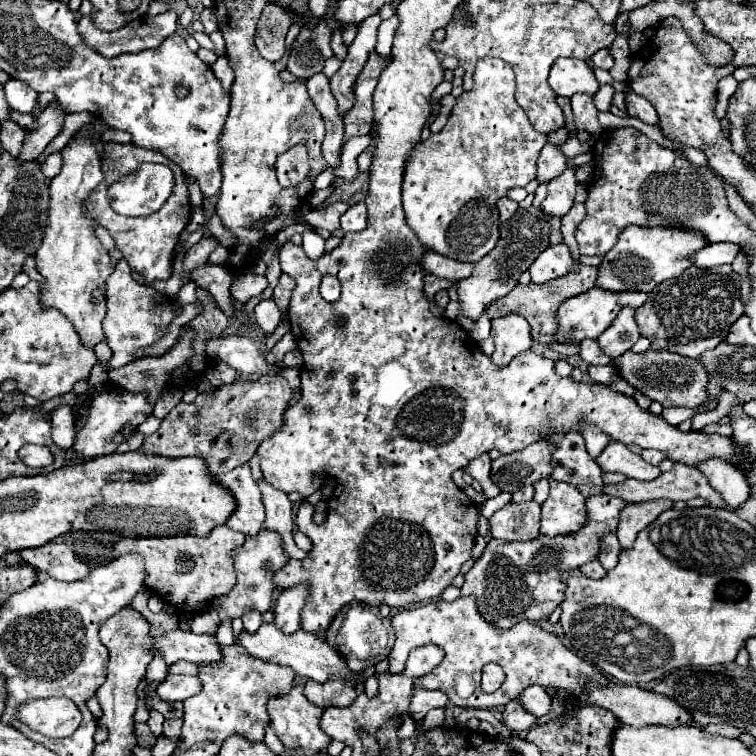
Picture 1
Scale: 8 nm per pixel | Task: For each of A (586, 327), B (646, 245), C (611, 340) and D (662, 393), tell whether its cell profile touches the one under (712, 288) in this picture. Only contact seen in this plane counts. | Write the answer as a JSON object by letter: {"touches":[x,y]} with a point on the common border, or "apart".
{"A":{"touches":[643,303]},"B":{"touches":[670,278]},"C":{"touches":[636,323]},"D":{"touches":[674,353]}}

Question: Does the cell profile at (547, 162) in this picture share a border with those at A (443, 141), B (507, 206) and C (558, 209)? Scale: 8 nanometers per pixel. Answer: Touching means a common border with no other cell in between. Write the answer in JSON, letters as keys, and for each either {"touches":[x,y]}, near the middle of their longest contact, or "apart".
{"A":{"touches":[537,159]},"B":"apart","C":{"touches":[557,175]}}

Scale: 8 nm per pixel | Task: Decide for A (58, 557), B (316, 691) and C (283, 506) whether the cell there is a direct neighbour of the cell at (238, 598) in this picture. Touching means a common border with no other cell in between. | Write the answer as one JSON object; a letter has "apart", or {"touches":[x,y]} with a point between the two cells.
{"A":"apart","B":"apart","C":{"touches":[280,539]}}

